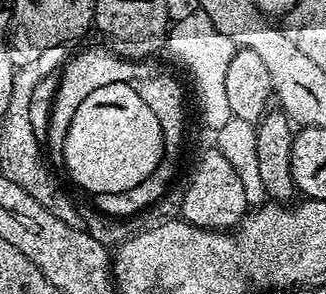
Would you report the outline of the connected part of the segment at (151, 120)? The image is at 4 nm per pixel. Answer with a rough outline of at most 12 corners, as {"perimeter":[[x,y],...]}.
{"perimeter":[[127,83],[86,94],[61,138],[71,183],[116,195],[164,161]]}

